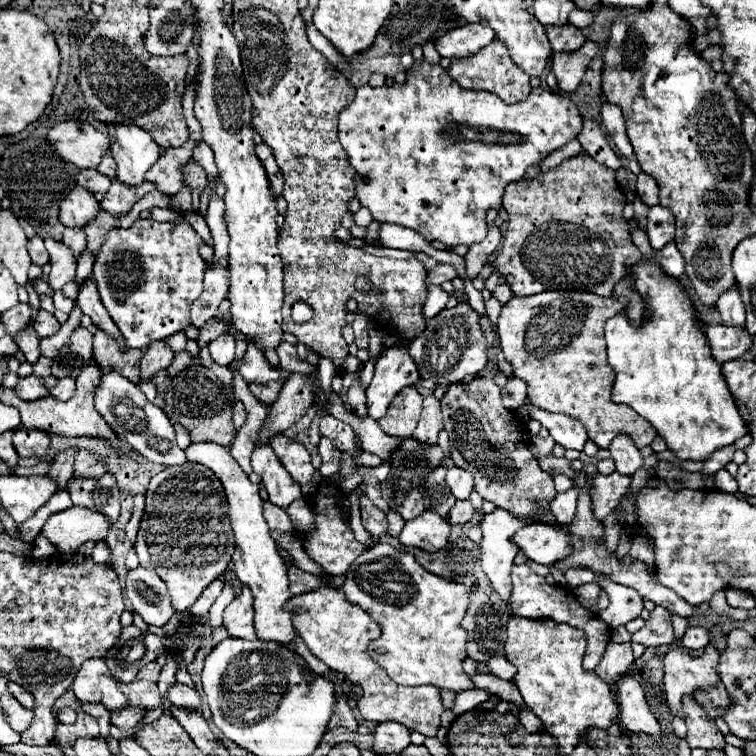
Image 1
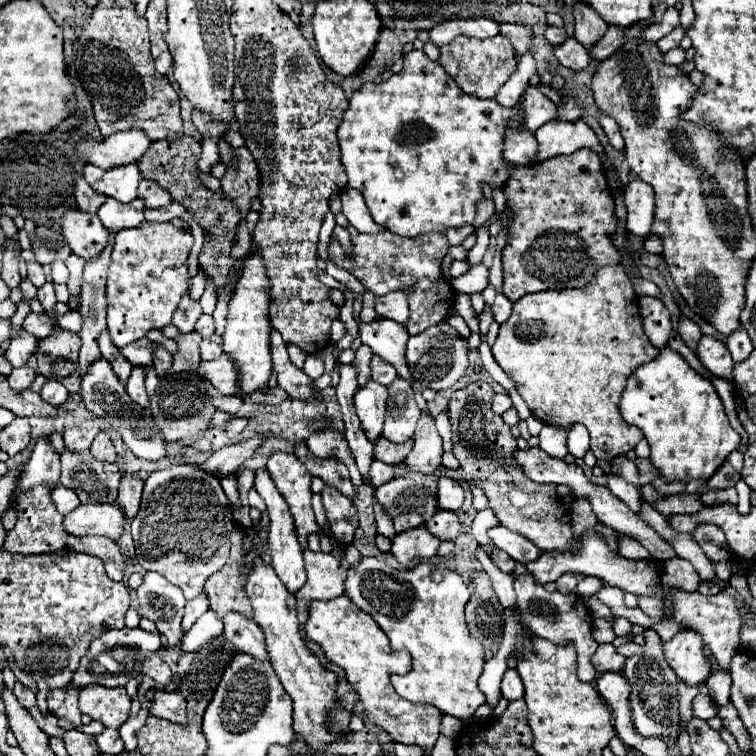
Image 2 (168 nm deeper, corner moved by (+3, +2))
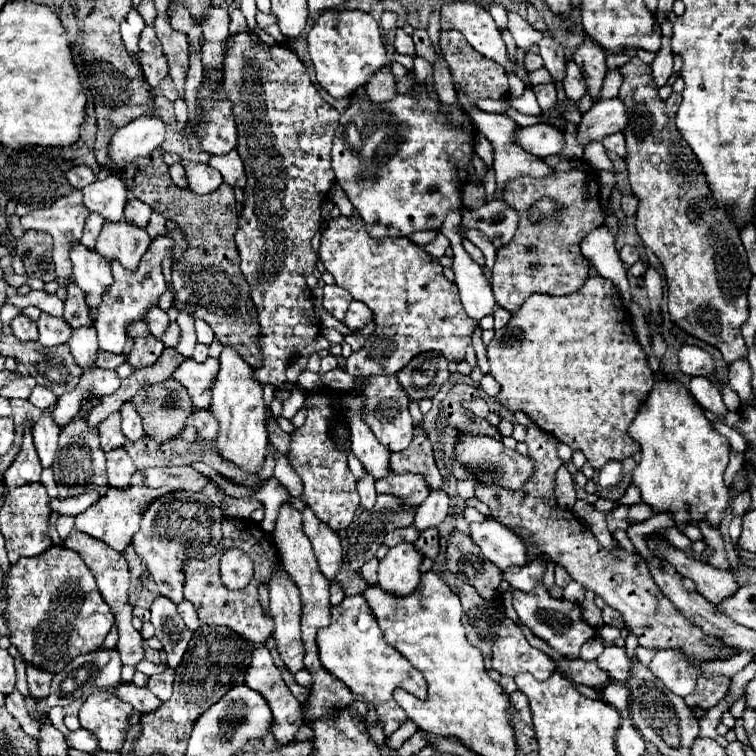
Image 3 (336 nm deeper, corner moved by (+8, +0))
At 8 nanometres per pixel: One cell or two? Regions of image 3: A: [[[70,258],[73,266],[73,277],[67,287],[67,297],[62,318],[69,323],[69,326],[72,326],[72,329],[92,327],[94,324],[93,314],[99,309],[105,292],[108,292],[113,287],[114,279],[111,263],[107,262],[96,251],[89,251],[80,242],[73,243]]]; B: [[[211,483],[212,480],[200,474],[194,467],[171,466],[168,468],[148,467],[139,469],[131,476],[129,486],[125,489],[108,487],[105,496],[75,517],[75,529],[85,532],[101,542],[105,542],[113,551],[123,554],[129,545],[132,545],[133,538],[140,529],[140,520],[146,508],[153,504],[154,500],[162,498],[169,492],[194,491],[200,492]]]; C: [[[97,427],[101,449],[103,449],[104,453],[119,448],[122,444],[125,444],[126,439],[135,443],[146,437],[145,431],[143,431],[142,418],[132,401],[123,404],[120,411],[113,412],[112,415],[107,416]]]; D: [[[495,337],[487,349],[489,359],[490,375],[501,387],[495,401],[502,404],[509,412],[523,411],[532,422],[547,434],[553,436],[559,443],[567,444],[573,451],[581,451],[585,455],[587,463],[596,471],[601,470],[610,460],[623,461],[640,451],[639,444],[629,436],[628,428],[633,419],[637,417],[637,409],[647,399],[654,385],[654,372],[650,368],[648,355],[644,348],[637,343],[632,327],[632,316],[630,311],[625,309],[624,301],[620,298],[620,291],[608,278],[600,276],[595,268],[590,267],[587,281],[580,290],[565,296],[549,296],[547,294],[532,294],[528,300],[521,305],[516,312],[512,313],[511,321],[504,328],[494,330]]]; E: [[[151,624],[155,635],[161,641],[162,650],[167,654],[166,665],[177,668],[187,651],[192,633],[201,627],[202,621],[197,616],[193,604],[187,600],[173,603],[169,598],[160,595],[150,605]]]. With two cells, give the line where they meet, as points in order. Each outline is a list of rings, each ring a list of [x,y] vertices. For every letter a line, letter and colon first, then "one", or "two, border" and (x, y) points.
A: two, border (71, 281), (84, 293), (84, 301), (92, 314)
B: one
C: two, border (120, 411), (121, 433), (125, 439)
D: one
E: two, border (176, 603), (176, 611), (191, 633)

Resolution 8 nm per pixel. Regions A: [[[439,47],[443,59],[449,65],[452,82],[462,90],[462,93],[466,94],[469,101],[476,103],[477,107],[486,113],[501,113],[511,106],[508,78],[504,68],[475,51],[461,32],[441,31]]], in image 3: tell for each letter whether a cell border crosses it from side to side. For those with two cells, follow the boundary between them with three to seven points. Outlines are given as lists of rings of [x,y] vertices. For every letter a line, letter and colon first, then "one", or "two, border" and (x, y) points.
A: two, border (508, 97), (500, 97), (497, 100), (482, 98), (475, 102)

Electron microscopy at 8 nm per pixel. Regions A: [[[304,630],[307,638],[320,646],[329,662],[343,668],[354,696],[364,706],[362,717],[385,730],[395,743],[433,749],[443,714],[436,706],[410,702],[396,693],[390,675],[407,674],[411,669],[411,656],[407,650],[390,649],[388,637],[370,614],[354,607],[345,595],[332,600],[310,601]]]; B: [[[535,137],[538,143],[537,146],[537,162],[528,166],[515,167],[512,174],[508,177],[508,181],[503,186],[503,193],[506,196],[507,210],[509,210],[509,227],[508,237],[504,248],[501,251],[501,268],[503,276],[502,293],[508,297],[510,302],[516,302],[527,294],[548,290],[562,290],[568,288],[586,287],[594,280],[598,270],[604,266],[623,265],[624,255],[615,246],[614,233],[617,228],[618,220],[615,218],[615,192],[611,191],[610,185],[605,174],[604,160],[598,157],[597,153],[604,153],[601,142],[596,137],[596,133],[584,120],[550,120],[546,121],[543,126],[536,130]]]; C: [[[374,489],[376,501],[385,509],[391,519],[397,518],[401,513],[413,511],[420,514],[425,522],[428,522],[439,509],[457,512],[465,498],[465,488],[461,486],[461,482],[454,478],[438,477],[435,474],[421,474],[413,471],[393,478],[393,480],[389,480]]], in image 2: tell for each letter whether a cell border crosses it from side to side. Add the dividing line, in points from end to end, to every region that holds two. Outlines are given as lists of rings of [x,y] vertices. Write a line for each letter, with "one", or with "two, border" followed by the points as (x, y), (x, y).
A: one
B: two, border (596, 153), (589, 148), (579, 148), (571, 153), (548, 157), (544, 161), (537, 161)
C: two, border (439, 477), (437, 481), (437, 506), (439, 508)

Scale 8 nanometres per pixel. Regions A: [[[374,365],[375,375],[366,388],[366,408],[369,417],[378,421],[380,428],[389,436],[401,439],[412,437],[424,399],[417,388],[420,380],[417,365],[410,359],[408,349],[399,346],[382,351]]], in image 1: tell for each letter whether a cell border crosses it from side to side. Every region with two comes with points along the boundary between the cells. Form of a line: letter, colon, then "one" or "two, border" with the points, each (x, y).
A: two, border (416, 386), (412, 384), (403, 387), (392, 398), (384, 414), (377, 420)

